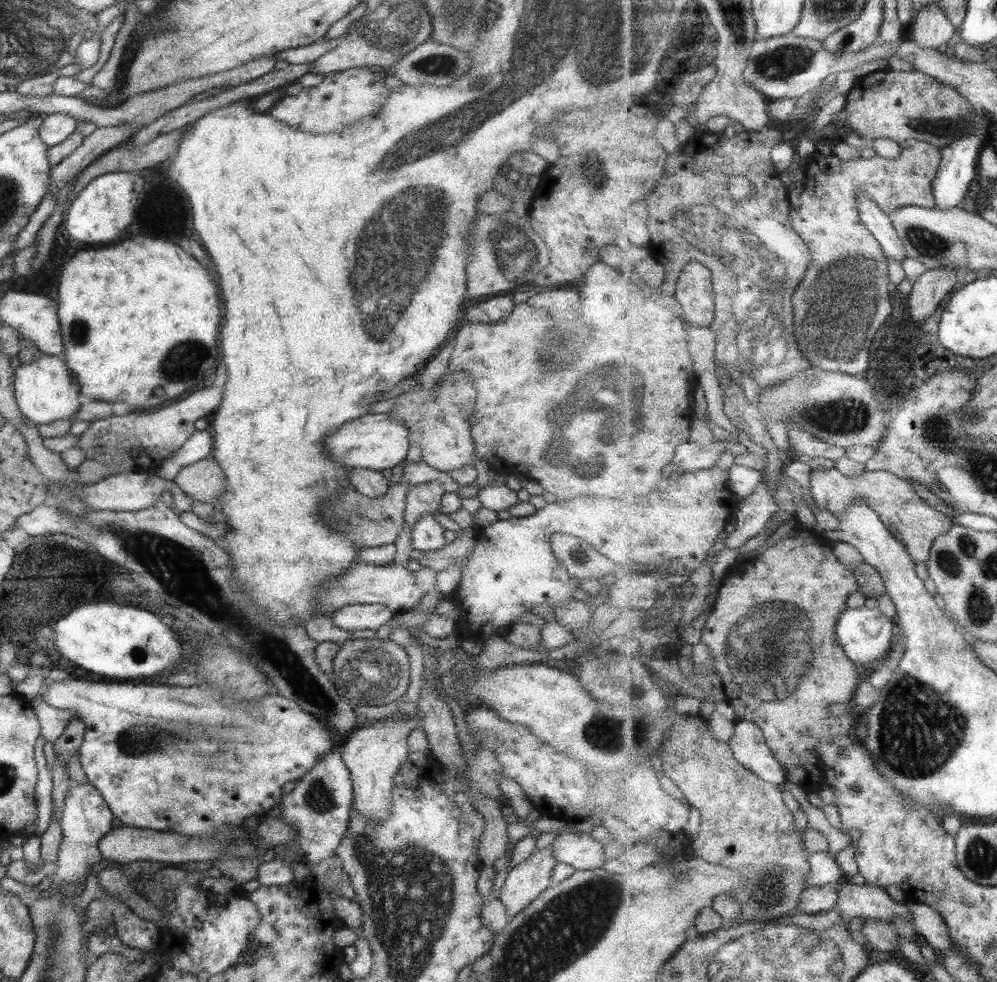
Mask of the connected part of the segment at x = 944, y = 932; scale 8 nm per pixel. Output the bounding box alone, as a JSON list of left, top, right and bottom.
[907,901,954,952]

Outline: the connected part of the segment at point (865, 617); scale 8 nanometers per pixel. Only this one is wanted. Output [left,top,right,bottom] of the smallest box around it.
[836,605,895,670]

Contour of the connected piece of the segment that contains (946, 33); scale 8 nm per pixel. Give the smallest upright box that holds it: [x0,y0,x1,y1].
[911,3,958,49]

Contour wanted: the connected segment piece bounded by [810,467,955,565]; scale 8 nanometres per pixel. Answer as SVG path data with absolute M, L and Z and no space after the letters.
M834 467L812 471L810 492L815 507L829 510L836 516L851 508L855 500L865 500L869 508L873 508L879 514L881 521L893 532L893 536L905 544L917 565L921 562L928 563L936 539L947 534L955 525L951 517L932 508L932 505L927 505L912 483L889 471L865 470L857 477L847 477Z

